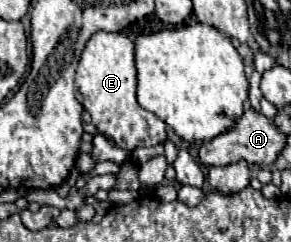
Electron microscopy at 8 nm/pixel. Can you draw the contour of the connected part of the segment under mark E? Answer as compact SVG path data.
M97 32L87 42L77 74L75 86L81 94L81 104L91 114L91 124L115 142L117 148L133 152L139 146L155 146L165 142L165 122L137 104L137 70L135 70L135 44L125 34Z

